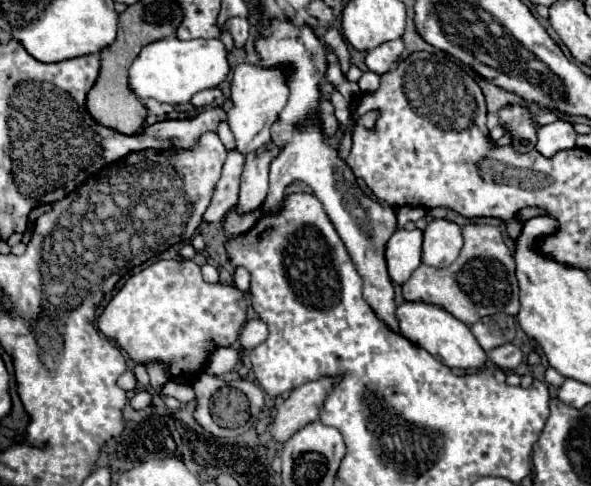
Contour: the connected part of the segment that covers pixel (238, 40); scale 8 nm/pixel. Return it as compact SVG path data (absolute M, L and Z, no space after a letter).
M229 18L225 22L225 30L233 36L235 48L243 48L249 38L249 20L247 18Z

